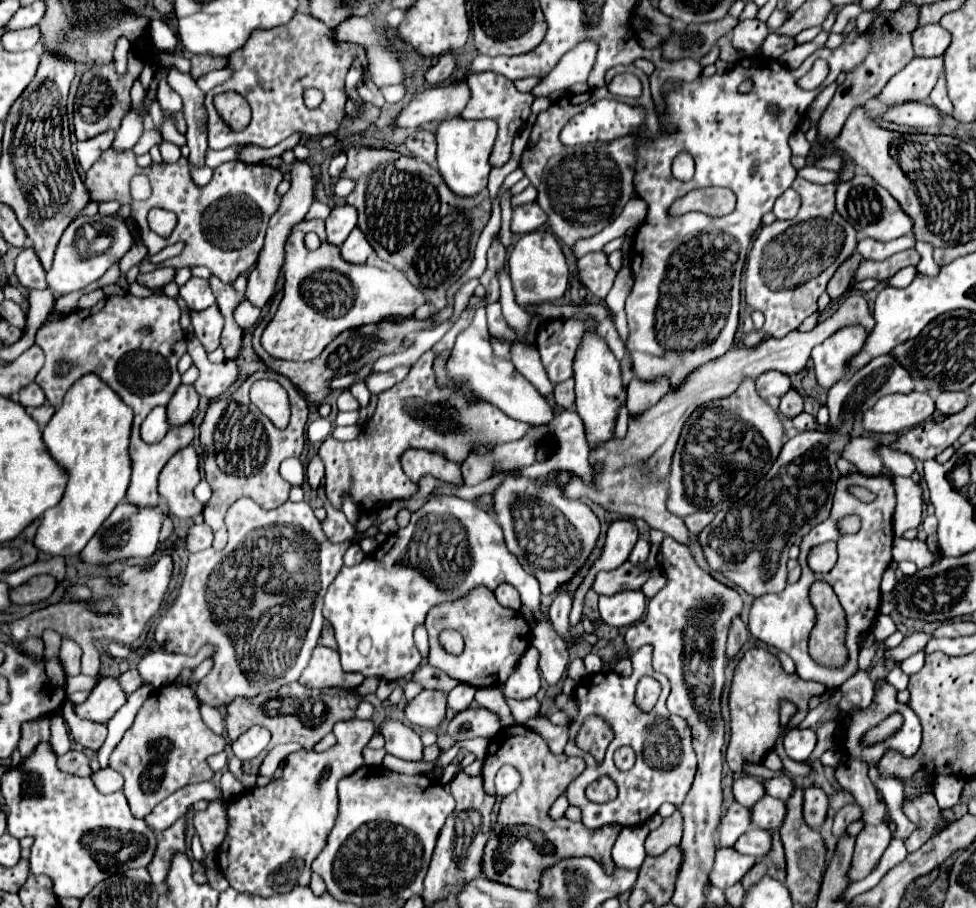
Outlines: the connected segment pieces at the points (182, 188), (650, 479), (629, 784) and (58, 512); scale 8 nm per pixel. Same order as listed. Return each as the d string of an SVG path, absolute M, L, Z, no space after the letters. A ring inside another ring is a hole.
M178 160L174 164L152 164L148 168L148 180L152 186L152 196L144 202L132 202L132 218L140 228L140 238L144 240L150 254L162 250L168 244L184 242L184 250L164 260L160 266L170 268L194 268L206 266L216 278L232 284L240 274L254 268L258 252L262 250L268 216L280 204L276 196L276 186L282 182L282 172L266 164L246 164L246 162L228 162L214 170L214 178L206 186L196 186L190 178L188 162ZM152 208L170 210L178 216L176 228L170 236L158 236L148 226L148 212Z
M848 296L830 318L820 322L810 332L792 330L788 336L784 336L780 340L766 338L752 348L732 346L724 356L704 364L694 374L690 374L688 380L678 390L662 396L662 400L656 406L648 408L640 418L632 418L624 440L614 438L590 452L592 466L596 462L604 464L604 472L596 478L596 488L588 488L578 476L574 476L566 484L564 494L570 498L578 498L578 500L584 500L584 498L592 500L592 502L600 504L604 510L614 512L622 518L632 518L632 520L642 518L652 528L662 530L666 536L672 536L680 544L686 544L686 546L690 542L698 544L696 536L690 534L690 530L686 528L684 518L672 516L672 512L668 512L668 508L666 508L666 500L668 500L666 478L670 474L670 464L672 464L672 456L676 450L676 442L680 438L682 426L686 424L688 416L696 408L700 408L700 404L706 404L708 400L718 400L722 396L730 396L732 392L736 392L738 384L742 384L742 380L746 380L746 378L756 380L760 374L764 374L768 370L778 370L784 374L798 374L798 372L806 370L808 360L810 360L810 350L814 346L818 346L820 342L824 342L828 336L836 334L836 330L840 330L844 326L862 326L868 334L872 332L874 318L872 318L867 301L862 296Z
M642 646L632 654L632 664L634 672L630 676L620 676L616 672L598 672L598 674L588 674L576 688L574 698L580 704L580 716L576 722L570 724L570 738L566 744L564 754L568 756L580 756L586 762L586 770L568 786L566 798L570 804L578 806L582 810L582 822L586 828L602 828L606 824L618 822L622 826L634 826L634 824L644 824L664 802L672 802L680 806L684 802L684 796L688 794L694 774L696 774L696 754L692 748L692 732L688 728L688 722L684 718L672 716L666 710L666 698L670 694L670 682L664 674L656 672L652 668L652 646ZM642 676L652 676L662 682L662 696L658 698L654 710L644 712L636 706L634 702L634 686L638 678ZM588 716L600 716L606 722L610 722L610 728L614 730L614 738L606 750L606 758L602 762L596 762L592 754L584 752L582 748L576 746L576 734L584 720ZM620 746L630 746L636 752L636 764L622 772L614 764L614 752ZM602 774L608 774L614 778L618 784L618 798L606 804L594 804L588 802L584 796L584 790L590 782L600 778Z
M86 374L66 392L62 406L56 408L44 428L44 444L52 458L68 470L70 478L62 500L42 516L34 538L38 550L64 558L80 554L116 504L126 498L132 474L132 460L128 456L132 420L132 408L100 376Z

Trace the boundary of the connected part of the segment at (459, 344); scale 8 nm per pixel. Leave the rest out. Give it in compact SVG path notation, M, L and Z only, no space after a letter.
M478 308L472 324L458 334L456 344L452 348L452 356L448 360L448 374L454 380L466 382L474 392L478 392L486 402L498 406L510 418L526 422L526 424L550 424L554 420L554 410L546 402L546 398L520 374L508 358L496 358L490 346L490 332L486 326L486 310Z

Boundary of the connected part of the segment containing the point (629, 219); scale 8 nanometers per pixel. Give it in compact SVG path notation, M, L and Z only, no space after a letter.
M638 196L630 198L630 202L624 206L622 214L620 214L606 230L602 230L600 234L596 234L596 236L592 236L592 238L588 238L588 240L580 240L580 242L574 244L576 256L580 258L580 256L584 256L584 254L588 254L588 252L592 252L592 250L600 250L600 248L602 248L604 244L608 244L610 240L622 236L628 228L638 226L644 218L646 218L646 204L644 204Z

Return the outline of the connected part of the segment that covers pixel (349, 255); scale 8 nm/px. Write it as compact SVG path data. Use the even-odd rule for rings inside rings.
M354 228L350 232L350 236L346 238L346 242L342 244L342 256L344 260L352 262L352 264L364 264L366 258L372 254L372 246L368 244L366 236L360 232L360 228Z

